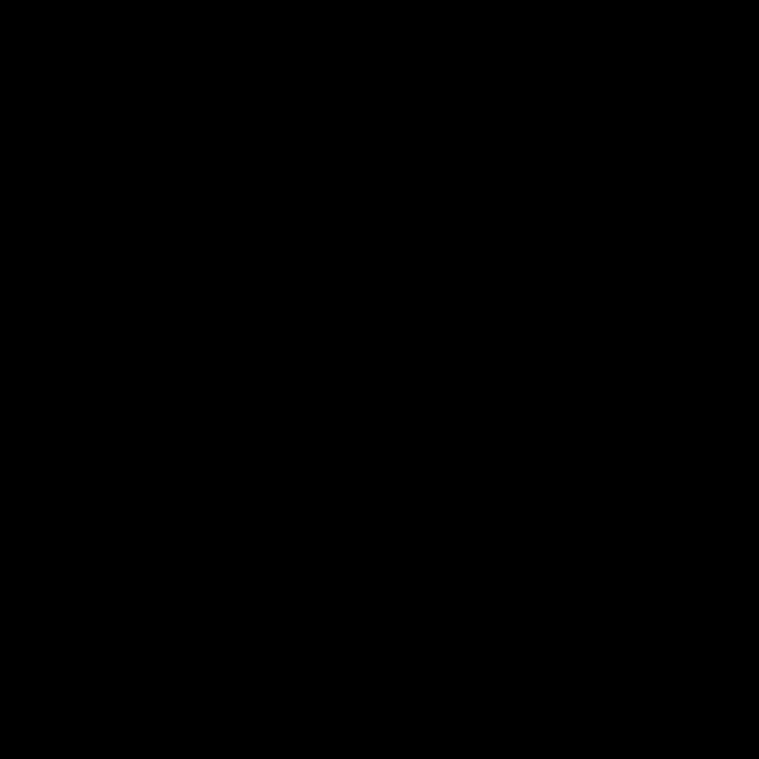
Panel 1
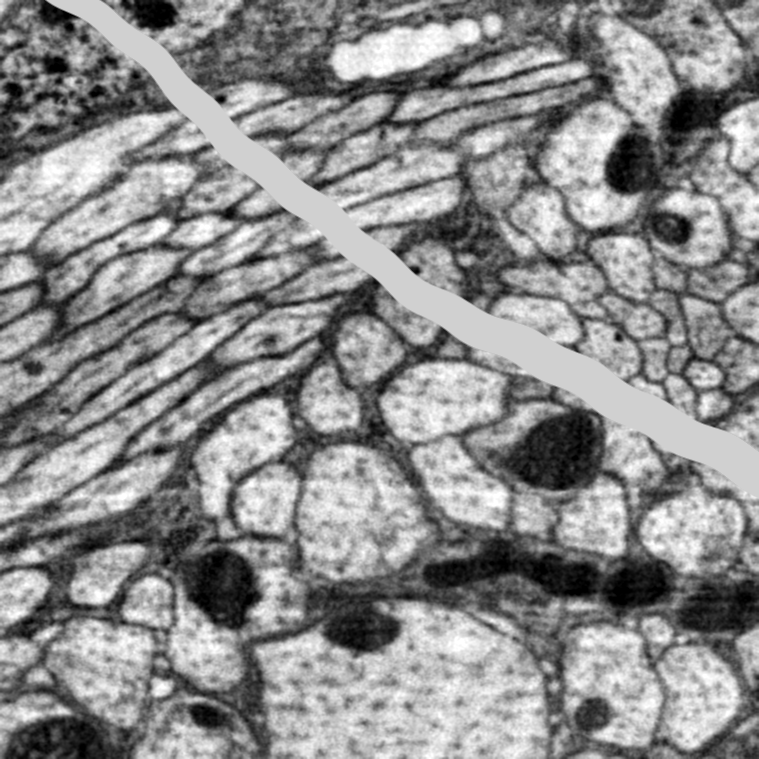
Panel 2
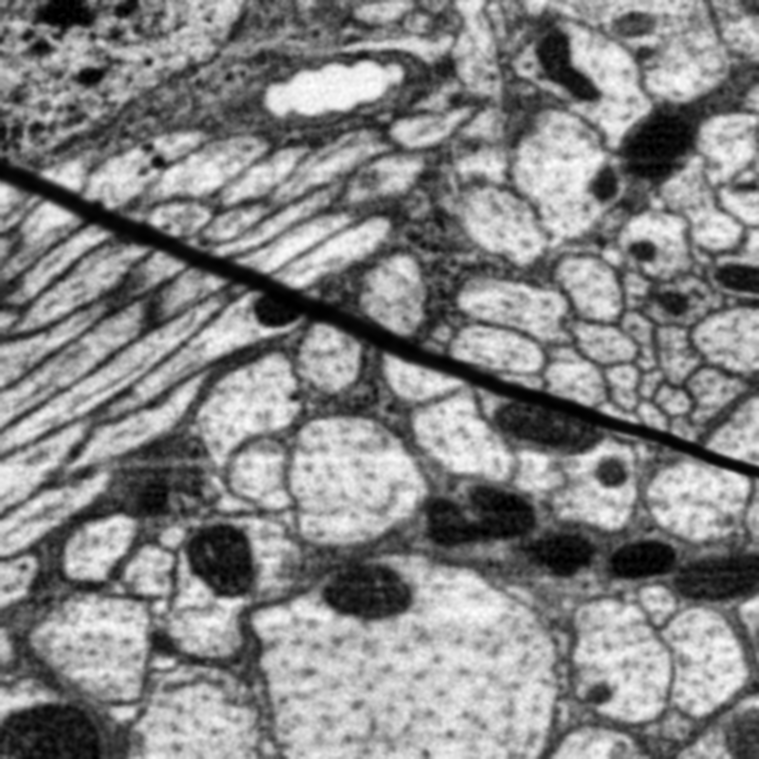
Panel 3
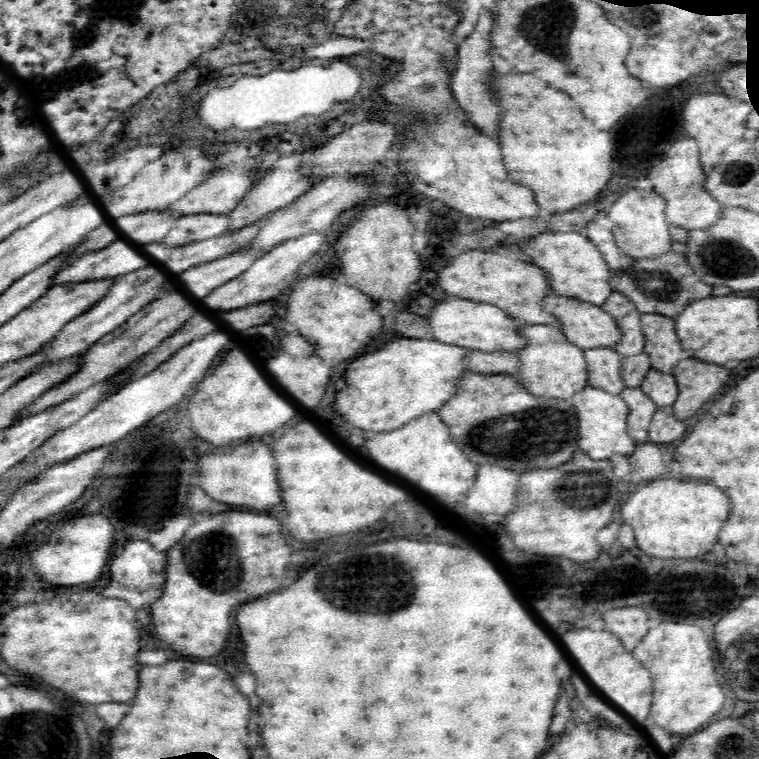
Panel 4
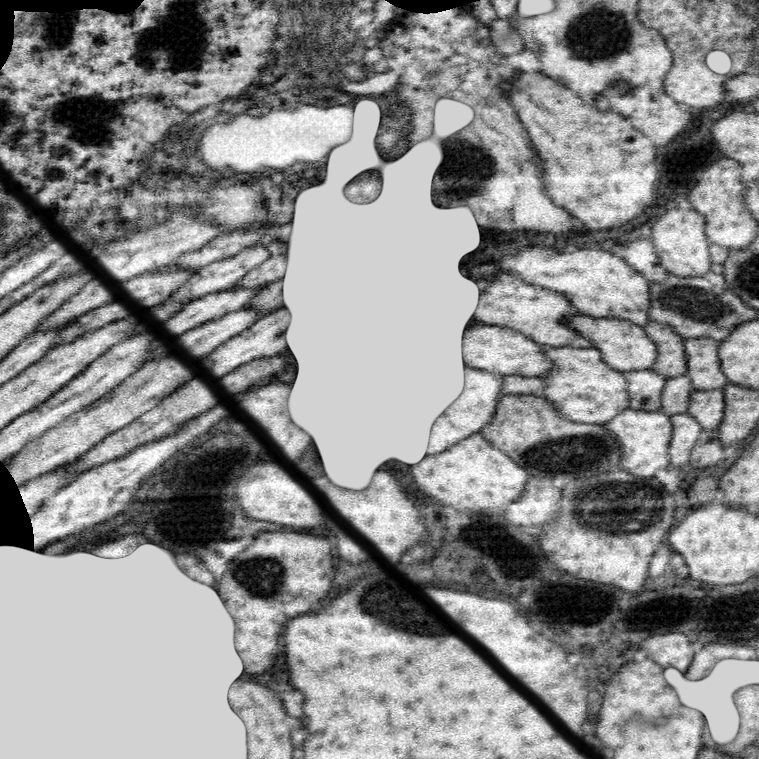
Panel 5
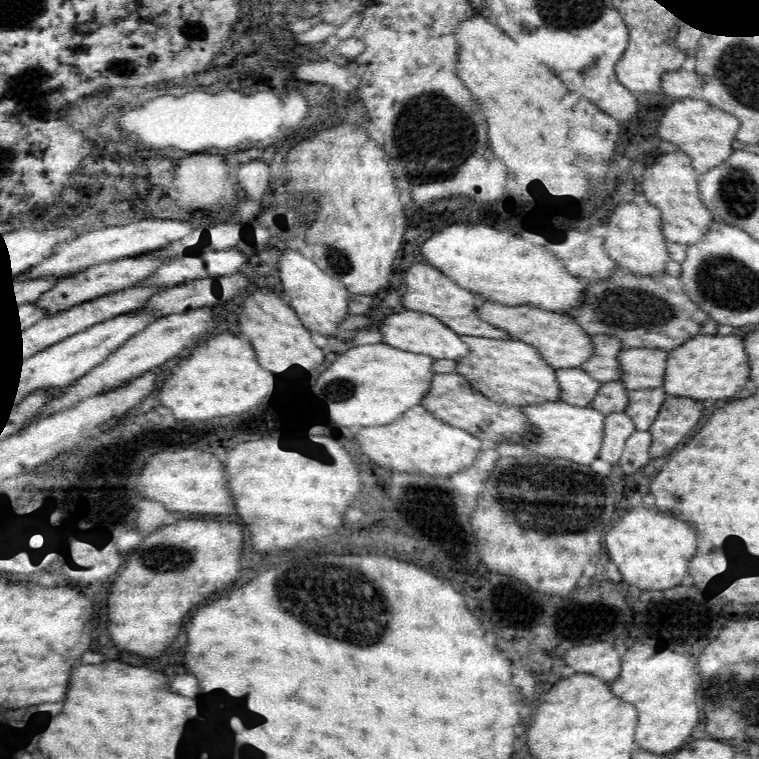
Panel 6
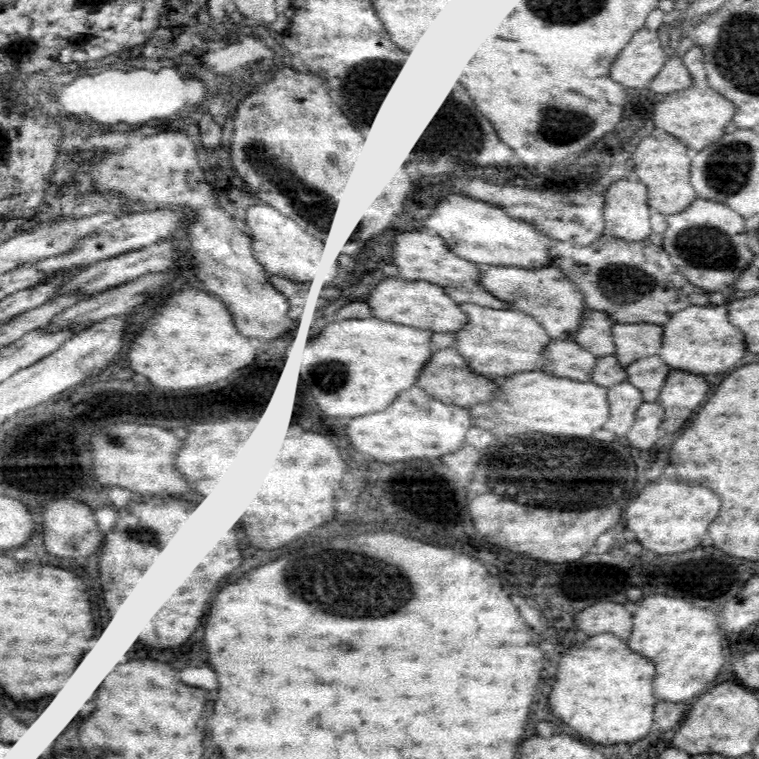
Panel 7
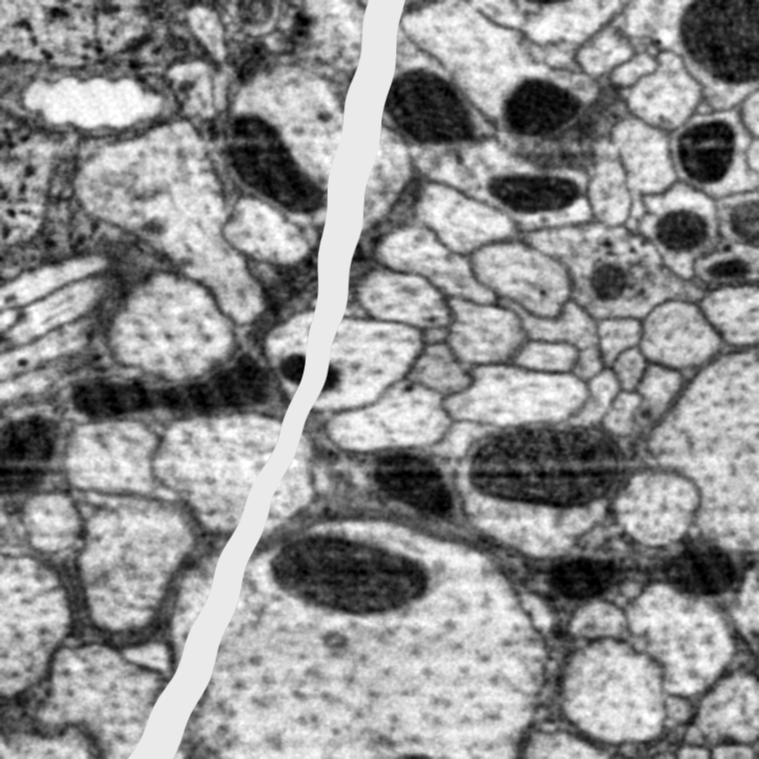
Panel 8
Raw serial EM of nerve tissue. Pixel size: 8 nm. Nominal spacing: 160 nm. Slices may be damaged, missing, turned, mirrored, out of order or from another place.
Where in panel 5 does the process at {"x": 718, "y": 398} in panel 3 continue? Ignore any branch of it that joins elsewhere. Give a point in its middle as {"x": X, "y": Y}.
{"x": 743, "y": 408}

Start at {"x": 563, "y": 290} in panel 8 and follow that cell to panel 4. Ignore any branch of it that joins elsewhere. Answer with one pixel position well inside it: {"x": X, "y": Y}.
{"x": 588, "y": 326}

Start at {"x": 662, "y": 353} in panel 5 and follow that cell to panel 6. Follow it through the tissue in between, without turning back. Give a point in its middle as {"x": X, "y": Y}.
{"x": 600, "y": 366}

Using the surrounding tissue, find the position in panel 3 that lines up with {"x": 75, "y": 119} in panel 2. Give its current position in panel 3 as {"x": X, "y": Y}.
{"x": 75, "y": 128}

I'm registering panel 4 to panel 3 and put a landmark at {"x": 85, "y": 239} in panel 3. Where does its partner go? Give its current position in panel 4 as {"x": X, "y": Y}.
{"x": 86, "y": 253}

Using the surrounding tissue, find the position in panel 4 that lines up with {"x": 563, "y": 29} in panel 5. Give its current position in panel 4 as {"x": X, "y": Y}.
{"x": 508, "y": 1}

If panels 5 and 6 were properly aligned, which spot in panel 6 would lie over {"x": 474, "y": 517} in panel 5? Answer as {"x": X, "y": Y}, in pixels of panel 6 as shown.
{"x": 435, "y": 495}

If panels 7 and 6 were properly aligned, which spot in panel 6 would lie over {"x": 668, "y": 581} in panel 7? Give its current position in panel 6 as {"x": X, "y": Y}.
{"x": 642, "y": 618}

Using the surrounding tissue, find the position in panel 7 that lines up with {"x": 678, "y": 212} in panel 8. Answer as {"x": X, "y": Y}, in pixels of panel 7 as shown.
{"x": 687, "y": 222}

